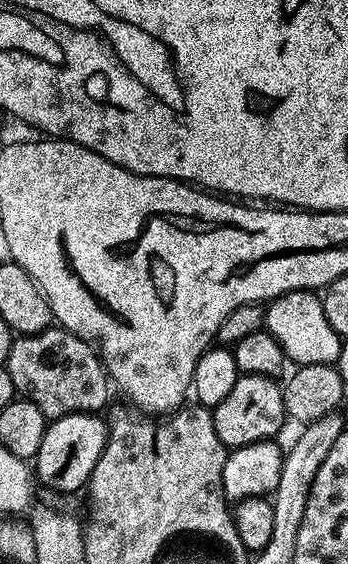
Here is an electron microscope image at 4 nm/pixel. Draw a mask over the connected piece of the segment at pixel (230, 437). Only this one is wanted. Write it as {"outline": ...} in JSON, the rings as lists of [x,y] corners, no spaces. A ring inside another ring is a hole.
{"outline":[[[238,375],[235,387],[212,409],[213,421],[215,422],[215,434],[225,443],[226,449],[242,448],[248,444],[254,444],[260,440],[274,439],[284,424],[287,424],[285,407],[283,406],[282,385],[272,376]]]}

